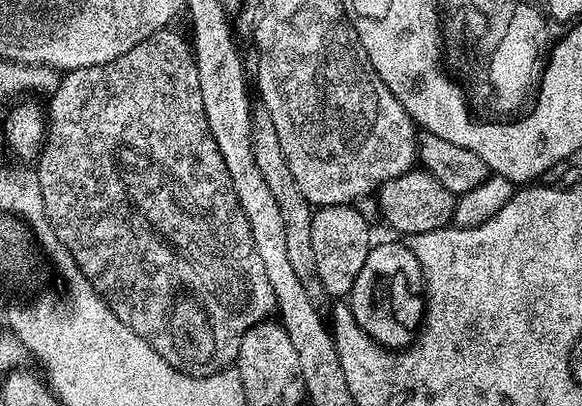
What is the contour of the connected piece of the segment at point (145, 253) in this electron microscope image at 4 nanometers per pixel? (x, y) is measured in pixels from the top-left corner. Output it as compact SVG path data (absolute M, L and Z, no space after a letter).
M172 31L150 34L150 38L138 42L134 50L126 50L126 54L122 54L122 58L114 58L114 62L63 73L55 92L51 93L52 106L50 104L46 110L46 139L38 157L40 168L35 169L35 174L44 199L44 215L54 234L62 246L66 246L92 289L111 306L112 313L126 322L134 334L150 342L150 346L154 346L170 366L191 376L212 376L215 372L231 369L237 363L243 336L256 324L269 319L278 307L276 291L272 289L272 280L256 249L250 222L236 197L218 142L214 142L212 137L204 105L198 99L200 82L192 45L185 37L183 40Z

